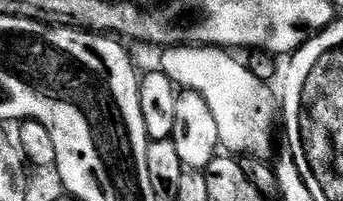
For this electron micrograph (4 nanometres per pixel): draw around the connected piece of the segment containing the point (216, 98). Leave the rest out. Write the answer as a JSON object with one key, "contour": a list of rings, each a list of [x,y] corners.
{"contour":[[[171,45],[164,48],[160,70],[170,78],[174,86],[182,90],[193,91],[207,103],[215,125],[218,129],[220,146],[227,149],[230,154],[242,155],[247,151],[263,159],[273,151],[273,137],[275,135],[275,119],[277,123],[277,97],[267,87],[264,80],[257,78],[251,69],[243,62],[233,59],[228,50],[219,47],[205,47],[202,45]]]}

